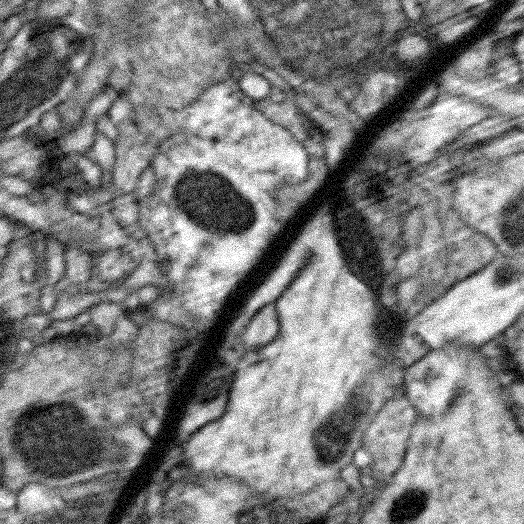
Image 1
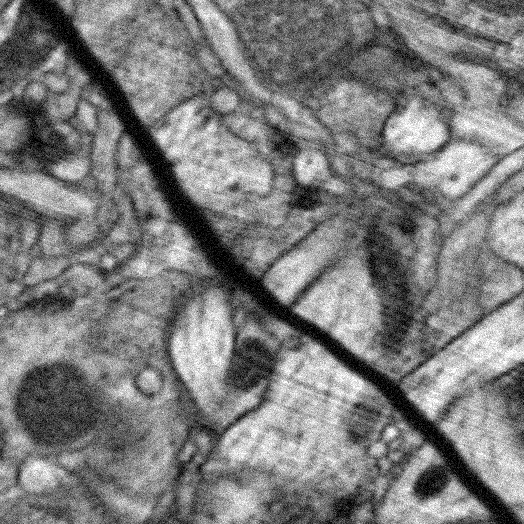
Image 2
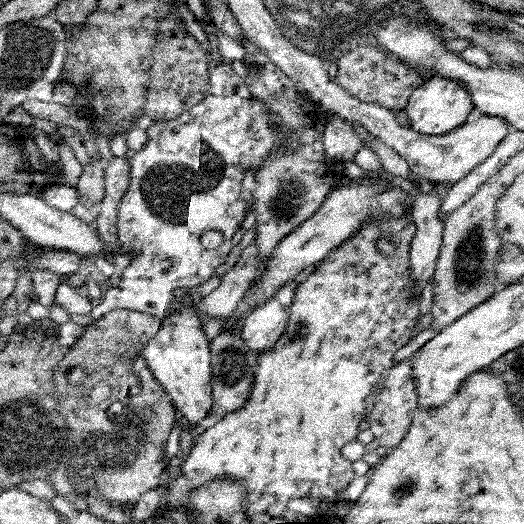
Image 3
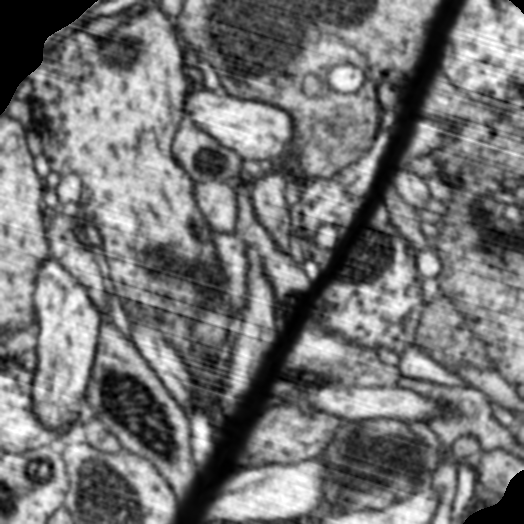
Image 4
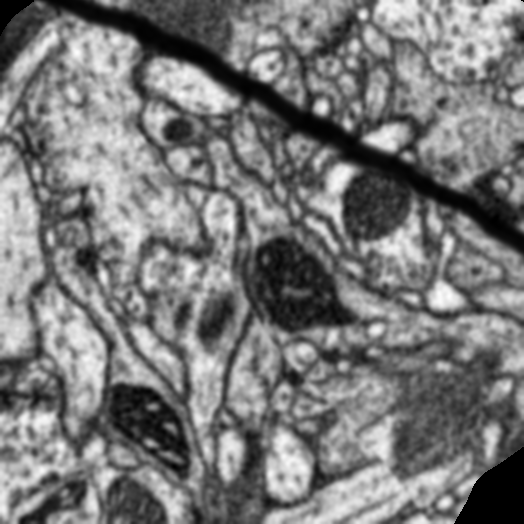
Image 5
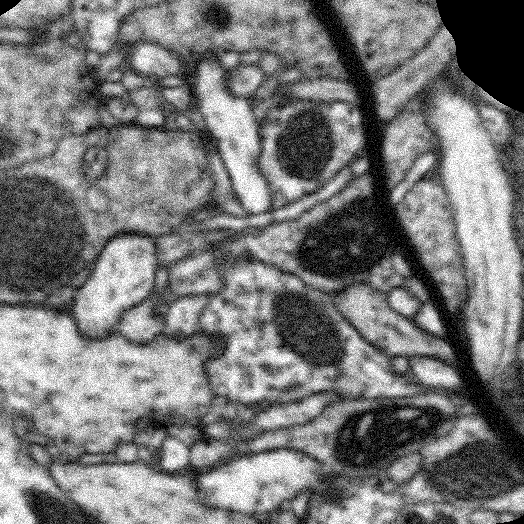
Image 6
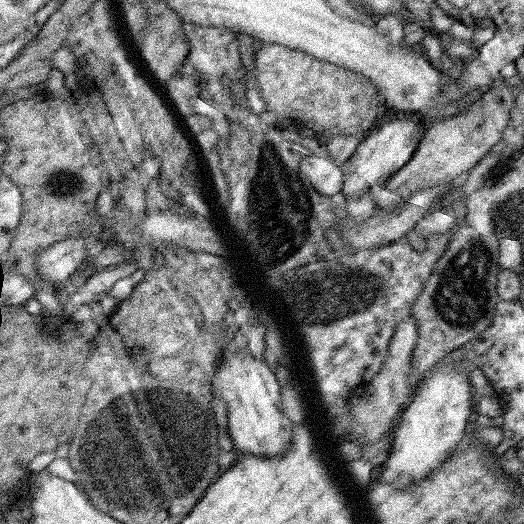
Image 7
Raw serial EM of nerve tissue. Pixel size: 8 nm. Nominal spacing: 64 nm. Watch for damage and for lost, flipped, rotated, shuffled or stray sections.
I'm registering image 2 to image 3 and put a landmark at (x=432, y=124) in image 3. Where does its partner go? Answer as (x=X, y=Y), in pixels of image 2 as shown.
(x=406, y=152)

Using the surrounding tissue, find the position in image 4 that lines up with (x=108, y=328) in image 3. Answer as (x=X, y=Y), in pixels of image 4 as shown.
(x=357, y=131)

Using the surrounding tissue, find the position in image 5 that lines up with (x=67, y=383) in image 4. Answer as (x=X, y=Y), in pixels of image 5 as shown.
(x=87, y=410)

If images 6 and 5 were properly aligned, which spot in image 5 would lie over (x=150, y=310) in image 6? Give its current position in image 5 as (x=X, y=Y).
(x=171, y=128)

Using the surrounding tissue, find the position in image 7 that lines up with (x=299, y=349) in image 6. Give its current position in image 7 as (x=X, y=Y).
(x=344, y=311)

